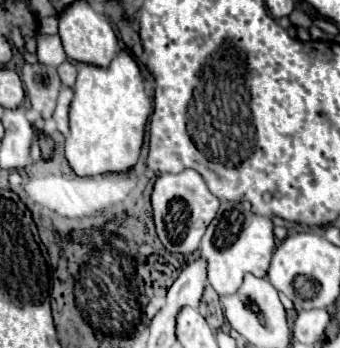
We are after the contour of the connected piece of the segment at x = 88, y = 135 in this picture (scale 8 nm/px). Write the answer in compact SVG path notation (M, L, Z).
M119 51L119 55L107 67L81 61L75 65L79 75L73 87L75 97L69 109L71 133L65 141L65 155L69 165L81 177L129 171L139 159L145 123L151 113L151 97L145 93L137 61L131 53Z

